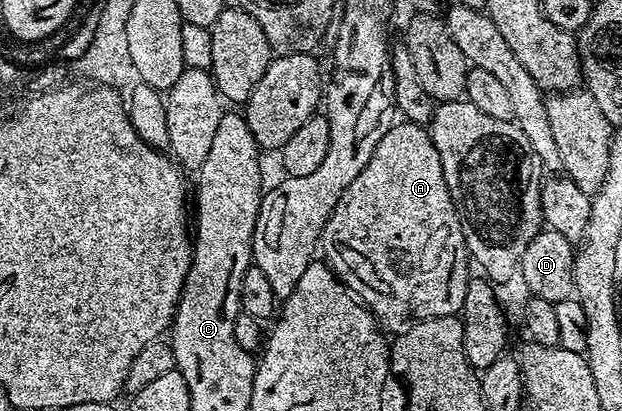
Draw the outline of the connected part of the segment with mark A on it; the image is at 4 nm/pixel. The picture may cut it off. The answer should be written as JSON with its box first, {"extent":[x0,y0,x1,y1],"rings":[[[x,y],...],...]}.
{"extent":[318,120,470,331],"rings":[[[400,120],[386,131],[382,140],[378,140],[378,148],[374,148],[374,156],[370,156],[366,168],[362,168],[362,172],[354,176],[354,184],[350,184],[350,188],[342,192],[342,200],[338,200],[334,212],[326,220],[324,230],[320,233],[318,246],[322,254],[324,250],[322,258],[326,265],[335,272],[337,278],[348,287],[349,291],[368,307],[385,331],[403,331],[409,324],[422,318],[459,315],[462,304],[466,300],[466,288],[470,281],[470,273],[468,274],[470,255],[468,246],[464,243],[464,233],[460,227],[460,218],[456,214],[456,206],[446,188],[446,176],[442,172],[442,160],[438,156],[438,148],[434,148],[431,133],[423,125]]]}

